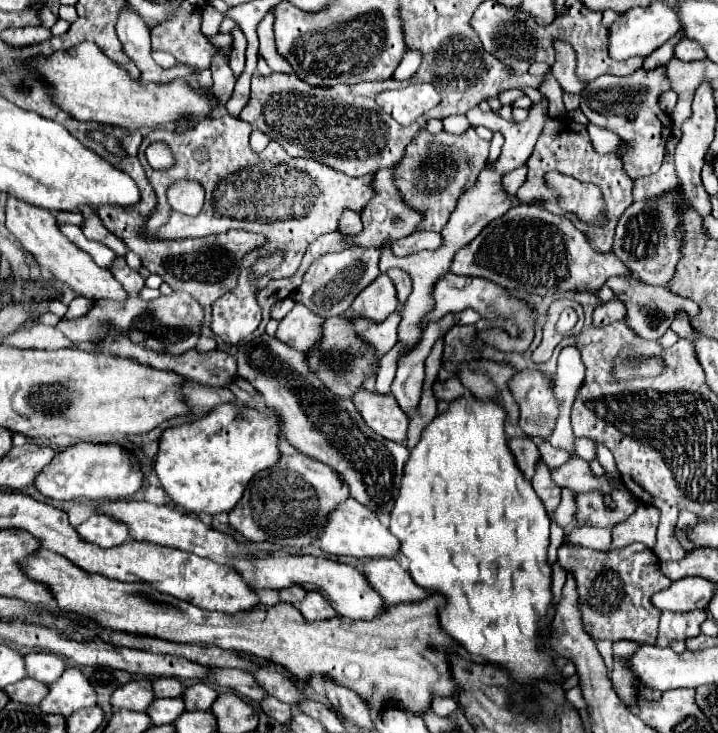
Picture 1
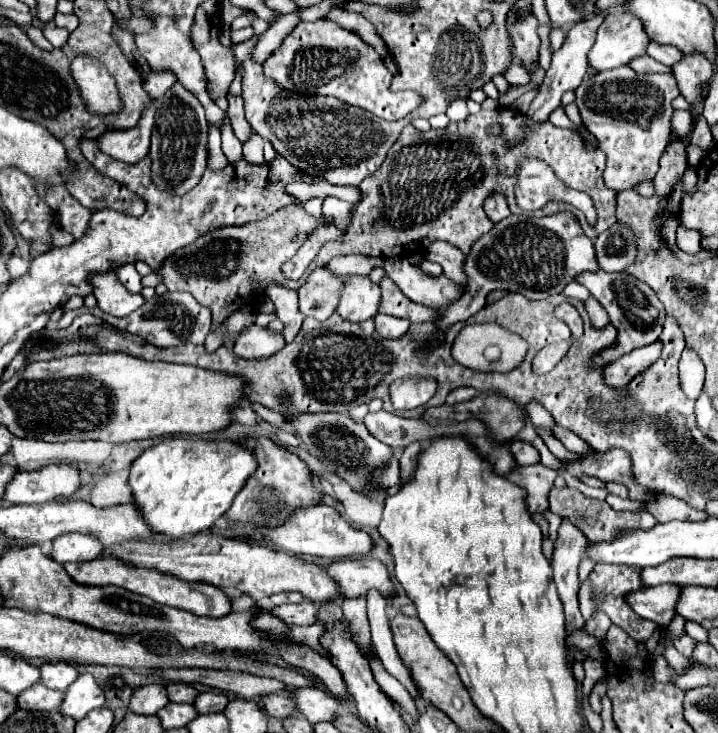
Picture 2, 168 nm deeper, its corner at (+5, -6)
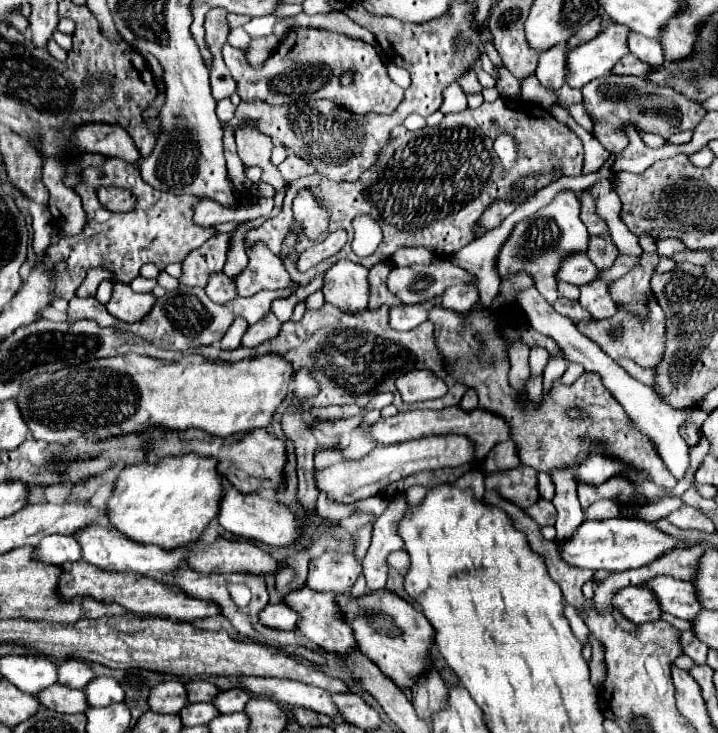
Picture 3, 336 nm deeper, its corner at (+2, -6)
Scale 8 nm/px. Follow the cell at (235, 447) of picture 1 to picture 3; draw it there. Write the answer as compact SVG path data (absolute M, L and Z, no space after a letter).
M199 455L167 457L147 467L125 467L119 473L105 513L109 523L127 539L141 545L159 545L165 551L189 547L219 513L223 485L215 473L215 461Z

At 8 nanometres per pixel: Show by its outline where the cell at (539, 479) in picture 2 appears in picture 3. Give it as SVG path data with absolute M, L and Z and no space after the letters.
M515 467L509 471L497 471L485 477L485 487L501 493L505 499L519 507L531 507L539 501L537 473L531 467Z

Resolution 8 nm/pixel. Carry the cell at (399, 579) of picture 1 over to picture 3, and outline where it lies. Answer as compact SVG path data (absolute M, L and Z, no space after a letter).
M329 551L309 563L307 587L313 591L349 591L361 569L353 555Z

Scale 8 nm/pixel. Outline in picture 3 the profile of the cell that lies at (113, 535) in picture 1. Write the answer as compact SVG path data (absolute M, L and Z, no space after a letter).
M49 535L35 547L35 559L51 565L79 561L79 543L69 535Z

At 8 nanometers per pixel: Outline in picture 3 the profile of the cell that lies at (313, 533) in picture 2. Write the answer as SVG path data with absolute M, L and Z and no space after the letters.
M225 487L219 503L217 521L225 531L233 535L243 539L255 539L269 547L285 547L295 543L299 537L299 523L301 523L289 507L279 505L277 501L265 501L255 493L235 491L235 487Z

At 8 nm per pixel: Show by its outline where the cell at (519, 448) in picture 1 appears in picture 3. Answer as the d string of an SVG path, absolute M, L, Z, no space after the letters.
M443 435L443 437L423 437L407 443L397 443L391 447L375 447L359 461L339 461L335 465L323 467L315 471L315 487L327 493L337 503L355 503L359 499L367 499L379 493L385 485L397 479L405 479L413 473L427 469L443 469L443 467L459 467L463 463L473 463L473 447L469 439L461 435Z

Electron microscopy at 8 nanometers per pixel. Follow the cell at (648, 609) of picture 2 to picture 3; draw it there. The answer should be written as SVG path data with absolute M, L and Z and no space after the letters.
M645 587L619 589L611 599L611 607L617 609L625 619L629 619L635 625L657 621L661 615L659 605L655 603L655 597Z

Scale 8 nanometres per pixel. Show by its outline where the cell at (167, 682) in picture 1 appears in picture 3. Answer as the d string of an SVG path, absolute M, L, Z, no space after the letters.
M193 679L193 681L187 681L187 693L189 693L189 701L197 703L197 701L213 701L219 689L211 681Z

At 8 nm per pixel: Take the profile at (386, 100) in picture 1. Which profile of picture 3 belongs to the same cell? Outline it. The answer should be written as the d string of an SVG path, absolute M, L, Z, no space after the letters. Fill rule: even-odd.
M313 27L291 29L261 69L251 67L245 61L245 51L231 47L229 43L223 45L223 57L225 65L237 81L237 93L243 101L259 99L269 105L287 105L331 99L339 107L357 115L391 113L403 101L403 89L389 79L387 69L377 55L377 49L361 39L353 39L337 31ZM343 71L353 73L353 85L343 87L339 83Z

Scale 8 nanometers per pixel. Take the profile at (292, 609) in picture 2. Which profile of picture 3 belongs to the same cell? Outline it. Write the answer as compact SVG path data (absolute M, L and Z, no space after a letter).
M269 603L261 613L259 613L259 621L265 627L273 627L273 629L295 629L297 623L297 615L295 611L291 611L285 603Z

